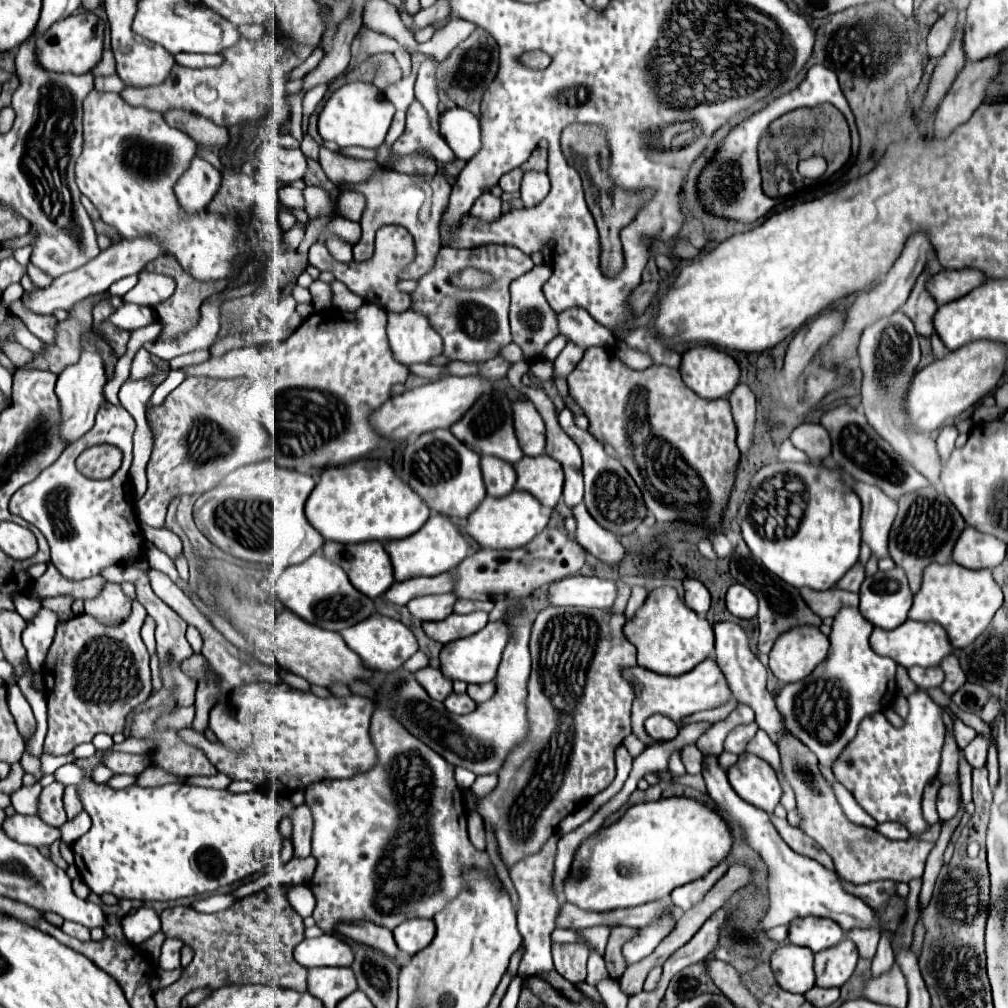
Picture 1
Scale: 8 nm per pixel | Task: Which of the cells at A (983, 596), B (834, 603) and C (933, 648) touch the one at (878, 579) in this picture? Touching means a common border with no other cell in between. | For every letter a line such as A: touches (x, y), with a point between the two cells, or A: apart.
A: touches (910, 606)
B: touches (859, 599)
C: touches (891, 629)

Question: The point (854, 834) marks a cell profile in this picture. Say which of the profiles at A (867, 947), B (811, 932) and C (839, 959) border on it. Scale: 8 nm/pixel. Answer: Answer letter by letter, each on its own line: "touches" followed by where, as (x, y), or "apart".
A: apart
B: apart
C: apart

